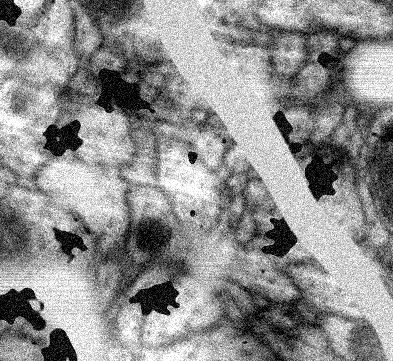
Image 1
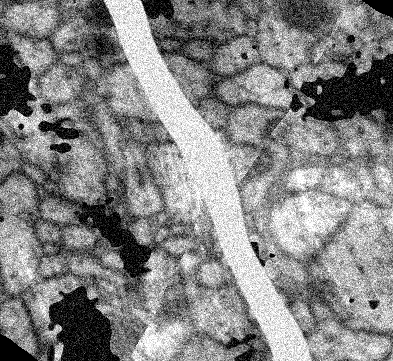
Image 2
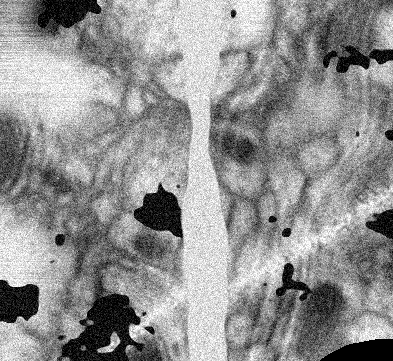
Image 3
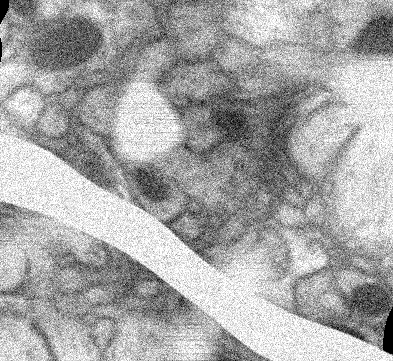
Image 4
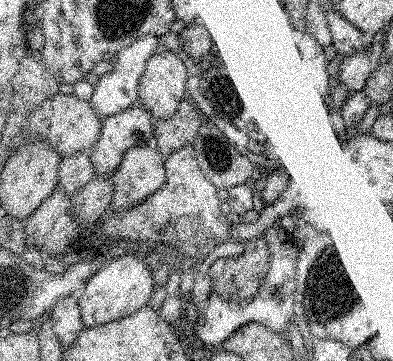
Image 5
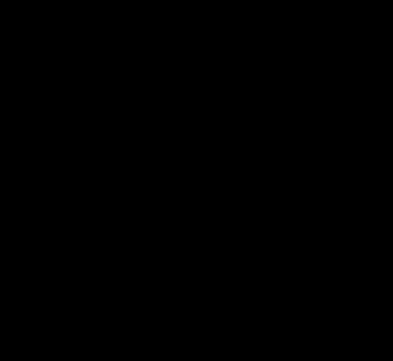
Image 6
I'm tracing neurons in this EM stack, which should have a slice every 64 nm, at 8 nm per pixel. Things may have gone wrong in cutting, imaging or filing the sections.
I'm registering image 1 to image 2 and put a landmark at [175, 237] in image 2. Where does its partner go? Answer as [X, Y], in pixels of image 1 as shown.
[231, 197]

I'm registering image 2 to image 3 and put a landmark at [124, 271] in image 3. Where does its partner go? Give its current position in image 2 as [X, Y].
[98, 184]

